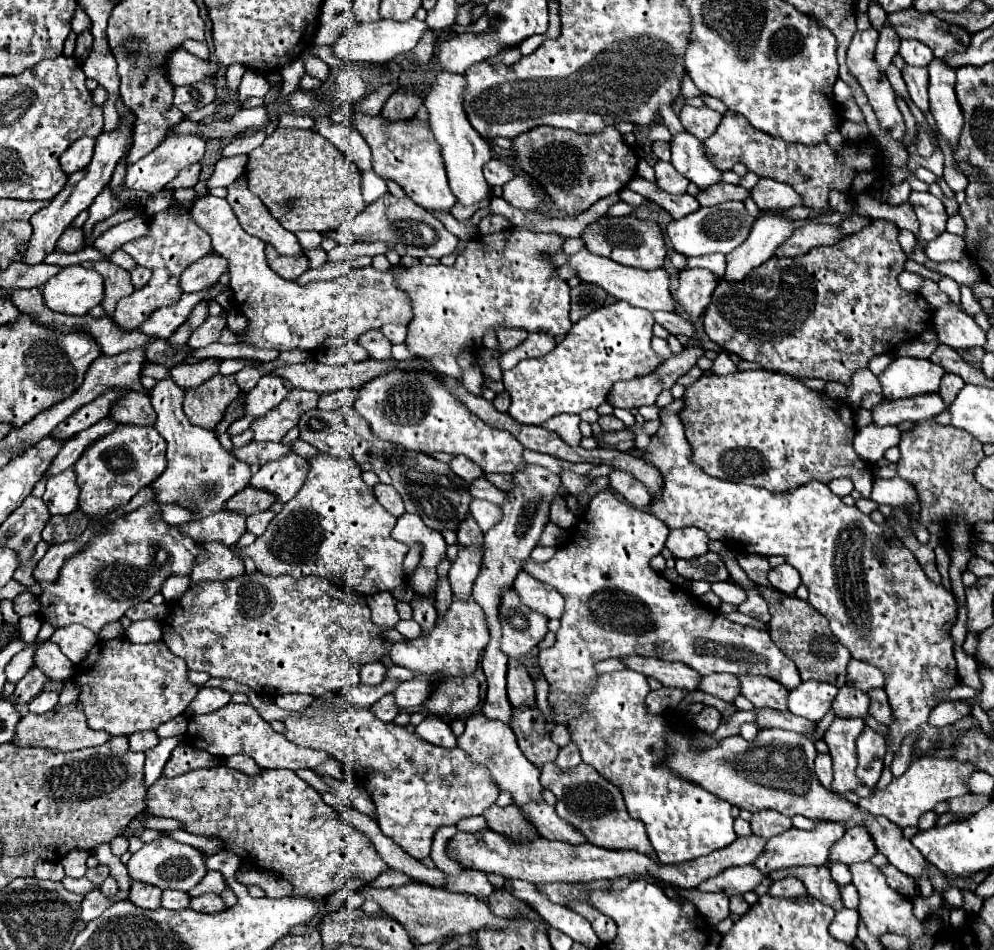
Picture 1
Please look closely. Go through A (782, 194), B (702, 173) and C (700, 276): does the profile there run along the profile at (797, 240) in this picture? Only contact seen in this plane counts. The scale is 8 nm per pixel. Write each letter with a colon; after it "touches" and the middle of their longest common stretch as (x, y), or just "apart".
A: apart
B: apart
C: apart

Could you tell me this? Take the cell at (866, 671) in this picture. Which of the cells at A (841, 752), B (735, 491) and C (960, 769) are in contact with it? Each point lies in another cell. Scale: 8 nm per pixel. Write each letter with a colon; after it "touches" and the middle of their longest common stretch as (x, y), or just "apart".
A: apart
B: touches (873, 666)
C: apart

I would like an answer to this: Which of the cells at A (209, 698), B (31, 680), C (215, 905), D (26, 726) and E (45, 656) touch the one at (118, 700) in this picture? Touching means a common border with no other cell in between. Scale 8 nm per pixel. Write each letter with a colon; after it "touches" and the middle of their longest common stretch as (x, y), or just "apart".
A: touches (191, 701)
B: apart
C: apart
D: touches (87, 721)
E: touches (74, 671)

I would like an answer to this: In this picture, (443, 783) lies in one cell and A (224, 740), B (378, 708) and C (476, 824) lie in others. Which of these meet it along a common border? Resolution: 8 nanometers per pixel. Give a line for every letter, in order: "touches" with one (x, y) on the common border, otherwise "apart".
A: touches (306, 746)
B: touches (379, 718)
C: touches (468, 817)

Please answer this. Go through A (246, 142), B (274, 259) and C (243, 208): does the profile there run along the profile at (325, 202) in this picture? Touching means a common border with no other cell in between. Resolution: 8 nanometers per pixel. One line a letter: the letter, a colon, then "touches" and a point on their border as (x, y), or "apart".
A: touches (258, 146)
B: apart
C: touches (267, 207)

